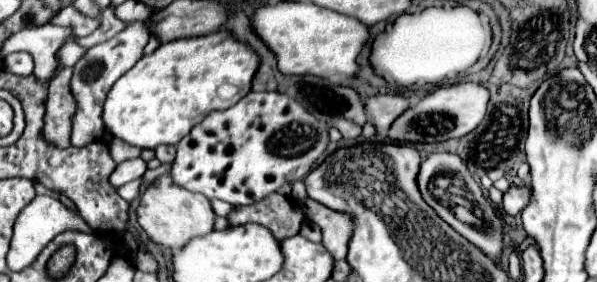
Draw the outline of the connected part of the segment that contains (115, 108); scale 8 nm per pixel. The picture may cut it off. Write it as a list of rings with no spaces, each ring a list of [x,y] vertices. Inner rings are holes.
[[[226,31],[162,43],[112,85],[102,111],[104,129],[112,137],[140,149],[176,145],[212,111],[226,109],[246,95],[256,67],[258,55],[244,43],[236,43]],[[220,89],[230,89],[232,93],[226,95]]]

